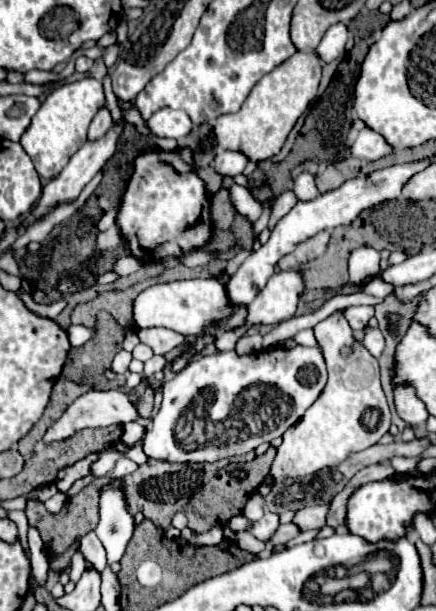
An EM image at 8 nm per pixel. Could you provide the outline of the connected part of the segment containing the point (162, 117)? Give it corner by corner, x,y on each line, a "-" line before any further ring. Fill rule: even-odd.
160,109
156,111
150,119
148,119
148,127
152,133
156,133
158,137
172,137
172,139
180,139
184,135
190,133
192,129
192,121
186,113
176,111
176,109

